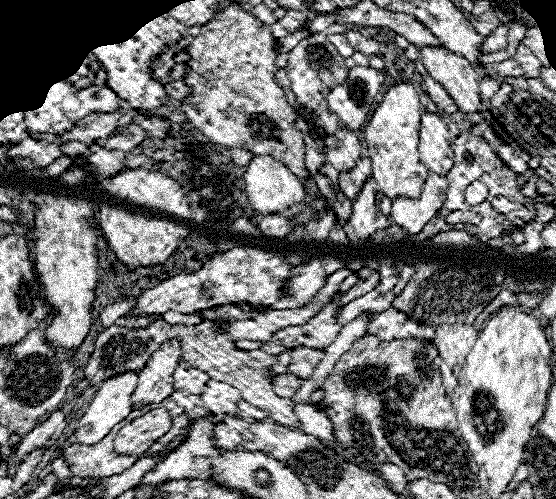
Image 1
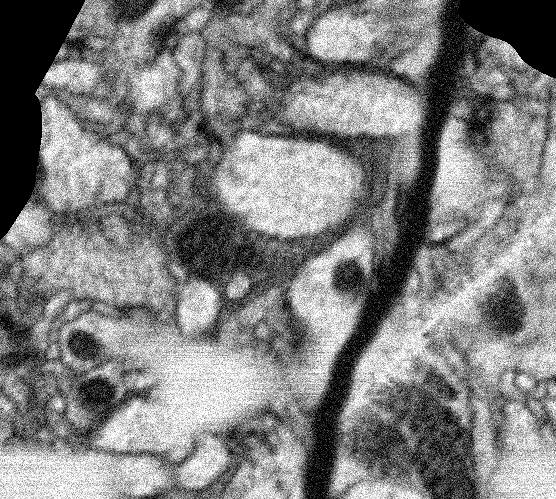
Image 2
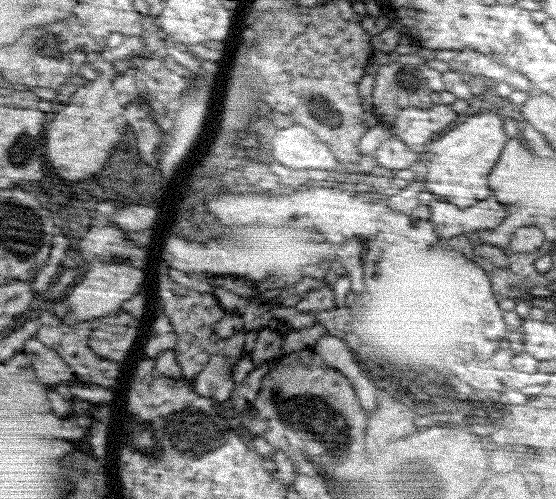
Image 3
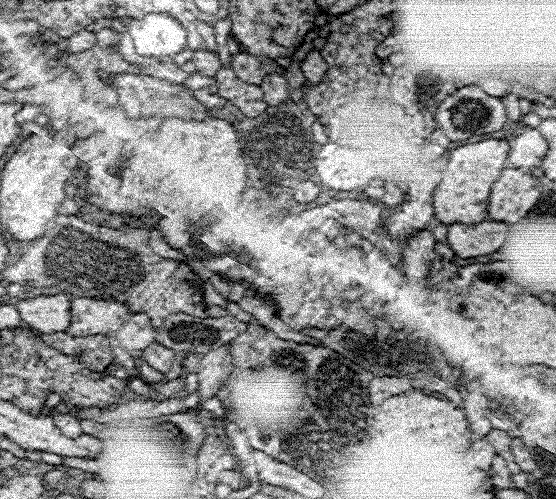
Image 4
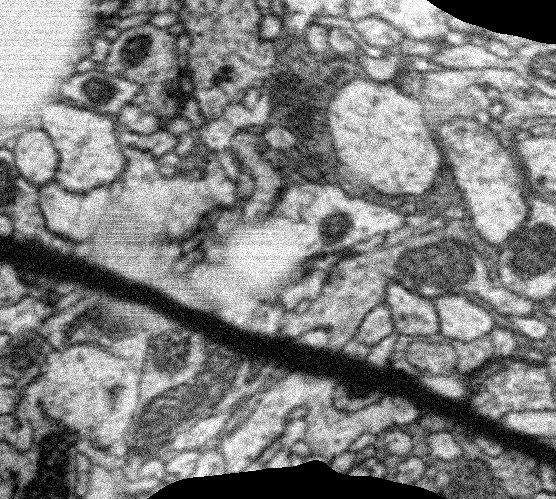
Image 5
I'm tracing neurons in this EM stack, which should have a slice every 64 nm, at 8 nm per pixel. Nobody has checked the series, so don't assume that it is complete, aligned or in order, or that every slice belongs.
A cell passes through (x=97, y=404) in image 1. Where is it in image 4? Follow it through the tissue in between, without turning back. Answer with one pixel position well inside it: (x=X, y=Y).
(x=46, y=315)

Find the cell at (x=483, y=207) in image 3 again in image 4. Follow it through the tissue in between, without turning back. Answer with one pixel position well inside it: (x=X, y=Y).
(x=486, y=238)

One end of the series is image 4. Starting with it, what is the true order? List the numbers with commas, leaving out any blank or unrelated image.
4, 2, 5, 1, 3

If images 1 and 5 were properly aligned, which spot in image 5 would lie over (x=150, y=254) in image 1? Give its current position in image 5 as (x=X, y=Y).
(x=396, y=178)

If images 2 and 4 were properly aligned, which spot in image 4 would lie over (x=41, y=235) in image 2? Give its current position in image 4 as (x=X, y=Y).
(x=346, y=2)

